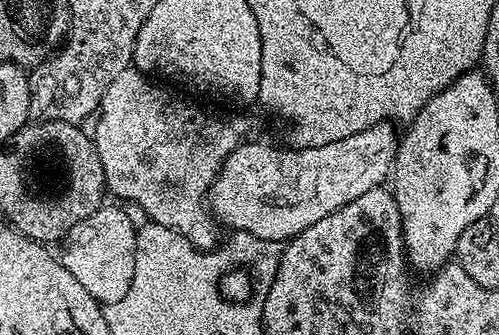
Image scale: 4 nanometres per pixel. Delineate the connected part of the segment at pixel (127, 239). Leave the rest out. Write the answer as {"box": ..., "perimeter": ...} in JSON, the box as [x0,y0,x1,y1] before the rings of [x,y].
{"box":[58,205,137,305],"perimeter":[[[102,205],[86,221],[78,221],[74,229],[70,229],[62,240],[64,252],[59,252],[58,258],[66,269],[78,280],[90,297],[97,299],[101,305],[107,305],[114,301],[122,301],[126,297],[126,289],[130,289],[130,281],[134,277],[134,253],[136,252],[137,224],[132,224],[132,219],[120,207],[108,207]]]}

